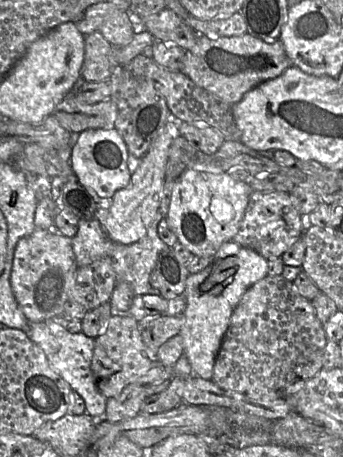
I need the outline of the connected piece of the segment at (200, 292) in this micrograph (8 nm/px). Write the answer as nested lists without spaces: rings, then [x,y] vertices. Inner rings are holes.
[[[228,241],[220,246],[206,268],[198,273],[188,275],[184,292],[187,299],[187,306],[183,313],[185,323],[179,334],[183,338],[184,354],[188,358],[193,376],[212,379],[215,360],[230,325],[233,311],[248,288],[267,276],[267,262],[266,258],[254,250],[240,246],[234,241]]]

